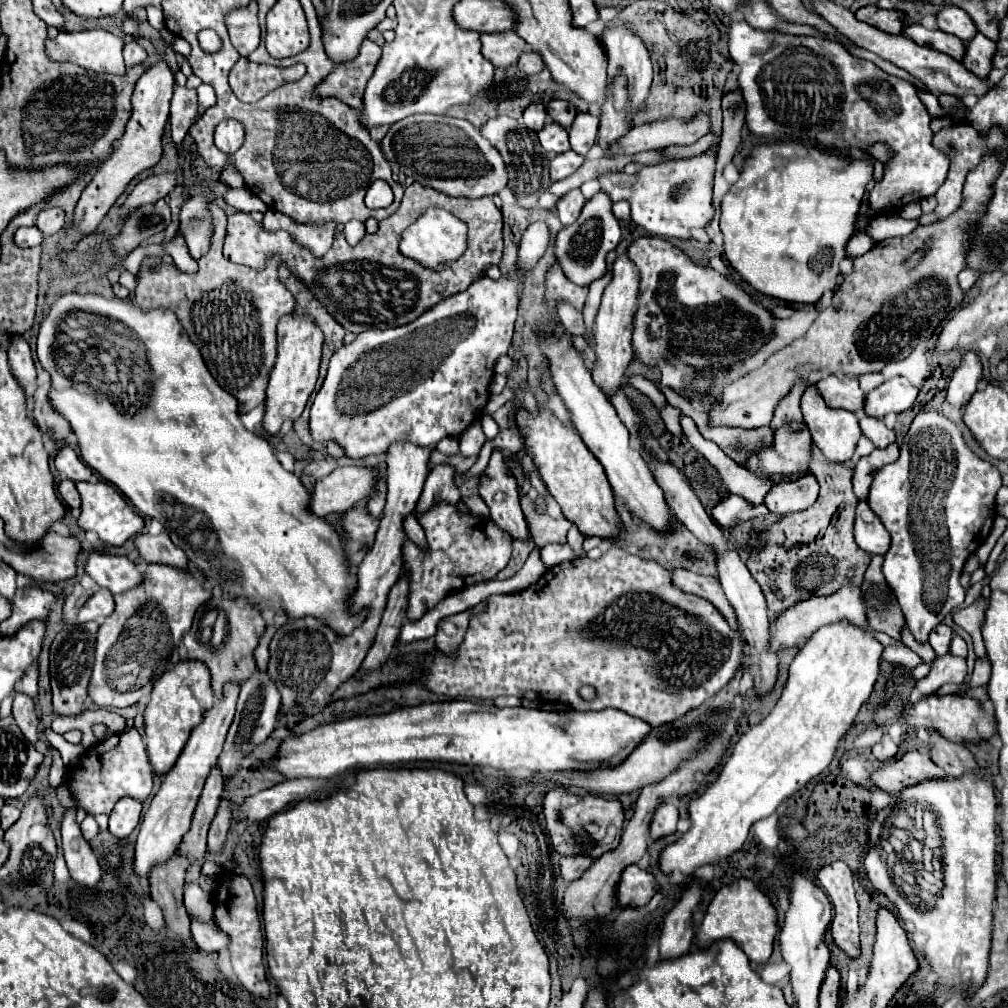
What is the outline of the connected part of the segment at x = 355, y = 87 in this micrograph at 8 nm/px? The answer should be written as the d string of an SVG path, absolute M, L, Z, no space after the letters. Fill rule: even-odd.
M364 40L360 54L342 66L334 66L328 78L324 78L318 86L314 86L314 96L318 98L338 98L350 108L362 106L362 90L368 78L374 72L374 66L380 58L380 46L372 40Z

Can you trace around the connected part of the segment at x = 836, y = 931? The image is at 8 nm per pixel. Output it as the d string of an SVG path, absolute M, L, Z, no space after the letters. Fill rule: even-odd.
M838 860L822 866L814 874L814 882L828 894L834 906L834 918L830 924L834 944L850 958L858 958L860 956L858 900L854 894L854 882L848 864Z

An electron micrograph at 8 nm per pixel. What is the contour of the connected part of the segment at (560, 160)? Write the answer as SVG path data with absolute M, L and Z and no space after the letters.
M572 150L568 152L562 152L562 154L556 154L550 162L550 178L552 182L558 182L566 176L570 176L572 172L576 172L584 162L584 156L580 154L574 154Z

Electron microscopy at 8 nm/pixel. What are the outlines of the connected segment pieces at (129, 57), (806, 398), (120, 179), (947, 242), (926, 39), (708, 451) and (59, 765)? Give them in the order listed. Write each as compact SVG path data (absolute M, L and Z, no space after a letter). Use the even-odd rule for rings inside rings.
M128 42L124 46L124 62L126 66L136 66L146 62L146 50L138 42Z
M808 386L802 394L802 416L804 422L808 424L810 432L812 432L812 440L814 444L822 450L822 454L826 456L828 462L832 464L842 464L846 460L850 460L854 456L854 448L862 436L856 414L850 410L832 410L824 406L822 396L816 392L814 386Z
M158 60L156 64L148 66L146 72L140 76L136 82L134 94L132 94L132 116L126 124L124 136L118 140L118 164L116 164L116 150L112 150L110 158L98 168L98 174L90 180L86 190L82 192L76 210L74 210L74 220L68 222L68 232L60 240L62 250L72 250L74 244L84 236L96 230L104 214L110 210L110 206L116 202L116 198L124 192L128 182L140 174L146 168L152 168L160 156L162 156L162 134L164 126L168 120L168 108L170 108L170 98L172 98L172 88L174 88L174 76L170 66L164 60Z
M986 158L978 170L968 174L964 204L954 216L930 226L918 226L906 236L876 242L870 252L854 258L854 270L844 276L844 282L834 292L832 304L818 314L806 336L796 338L786 348L774 352L760 368L724 386L718 400L710 404L710 426L768 426L778 402L790 394L806 372L820 370L824 376L876 372L888 362L904 360L920 342L928 340L940 326L940 316L946 318L964 298L956 276L964 268L968 236L990 200L990 182L994 182L1000 168L1002 162L998 158ZM920 248L926 256L914 270L906 270L902 260Z
M910 24L904 28L904 34L912 38L918 46L928 46L938 52L944 52L956 60L962 60L964 54L964 42L954 38L952 34L946 34L942 30L926 30L922 24Z
M680 414L680 426L682 426L688 442L714 466L722 486L730 494L740 494L740 496L744 496L752 504L762 504L766 490L770 490L770 486L772 486L770 480L760 480L754 474L750 474L746 468L738 466L714 442L706 440L698 432L698 428L696 428L696 424L694 424L694 420L690 416Z
M50 746L50 752L52 752L52 766L50 766L50 776L48 778L50 778L50 782L60 784L64 780L66 768L64 768L64 762L62 762L60 752L56 748L52 748L52 746Z

